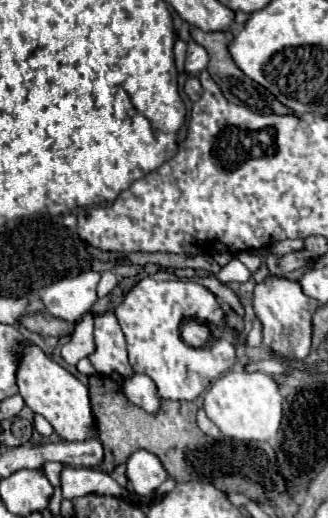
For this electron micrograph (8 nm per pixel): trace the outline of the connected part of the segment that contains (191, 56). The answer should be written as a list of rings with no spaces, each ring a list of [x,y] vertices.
[[[188,42],[188,52],[186,52],[186,64],[184,64],[184,72],[186,76],[198,76],[208,64],[208,54],[202,46],[198,46],[196,42]]]

